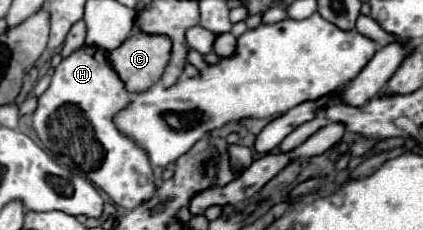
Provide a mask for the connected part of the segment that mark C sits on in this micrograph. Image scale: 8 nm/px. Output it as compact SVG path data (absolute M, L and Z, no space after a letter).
M138 32L138 34L132 34L130 38L126 38L122 42L122 46L118 46L116 50L110 50L108 52L108 62L112 64L114 72L124 82L126 90L128 92L138 92L138 90L146 90L146 88L154 86L160 80L160 76L162 76L162 72L164 72L164 68L170 60L170 48L172 48L170 38L160 36L160 34Z

